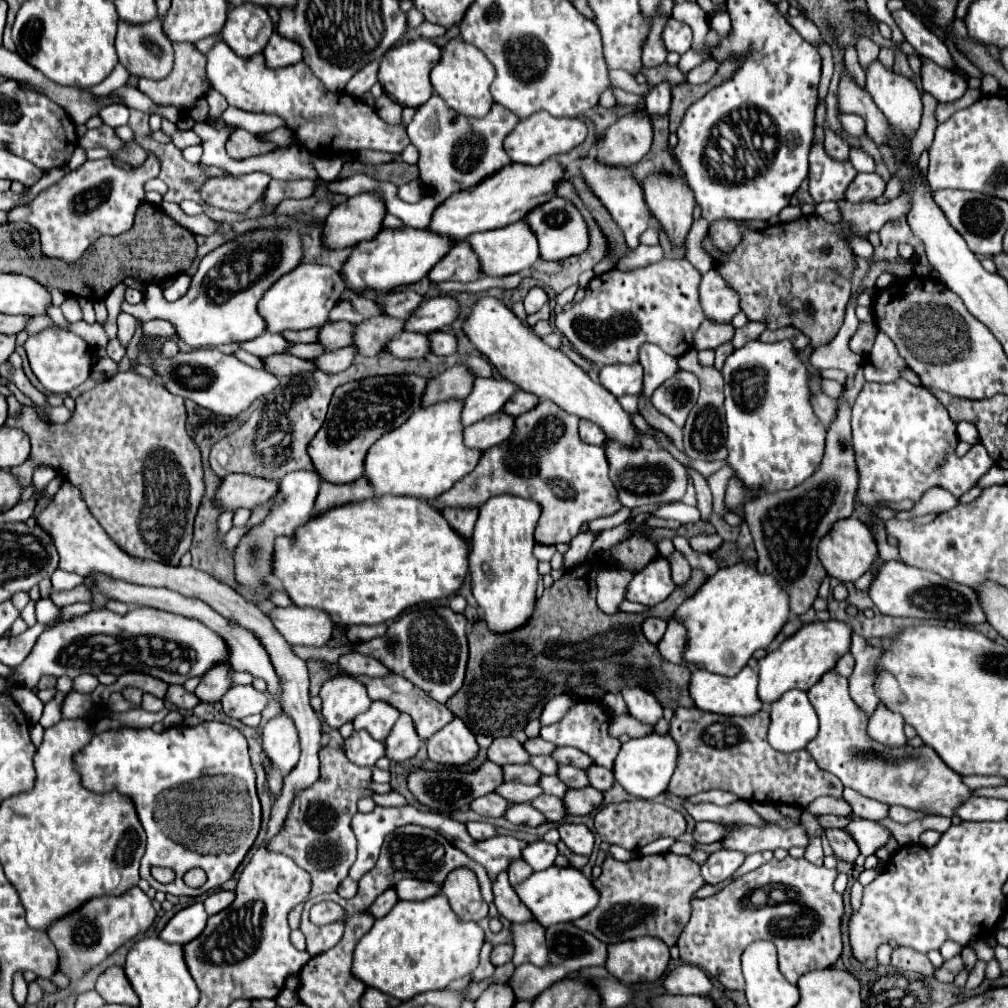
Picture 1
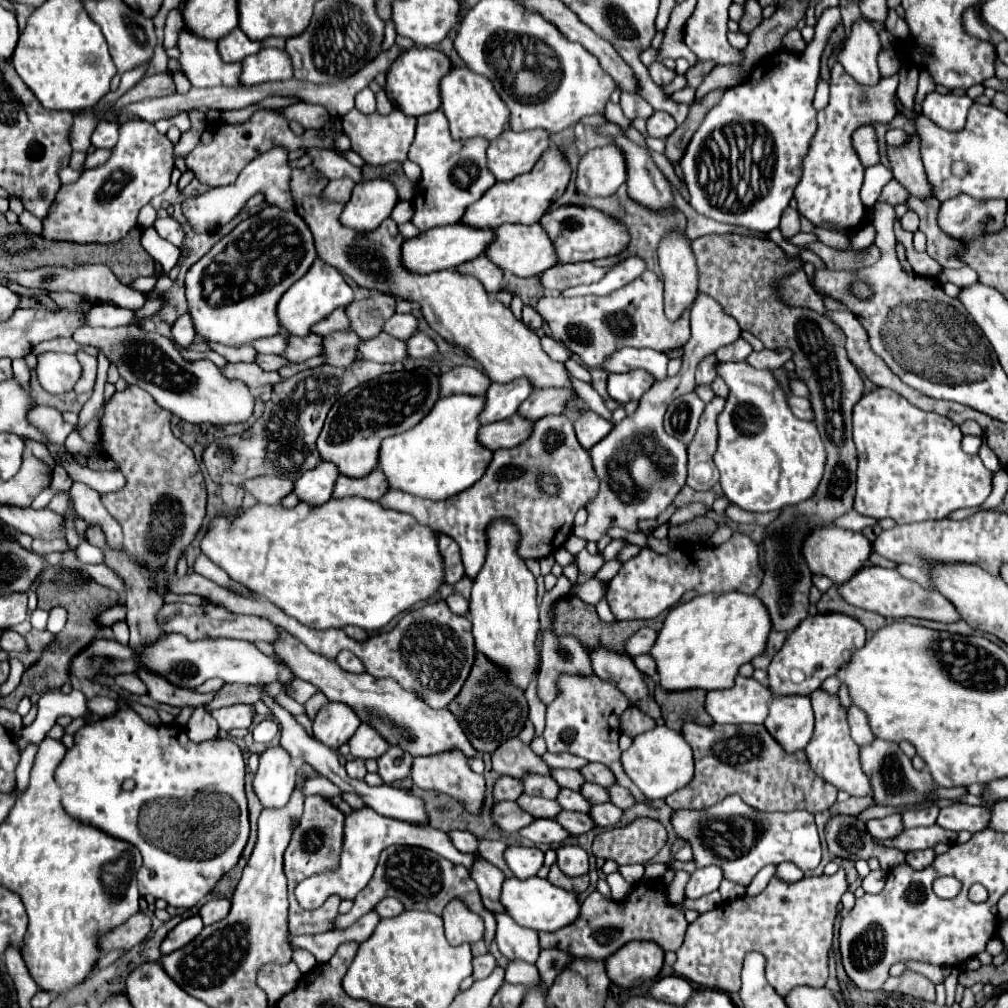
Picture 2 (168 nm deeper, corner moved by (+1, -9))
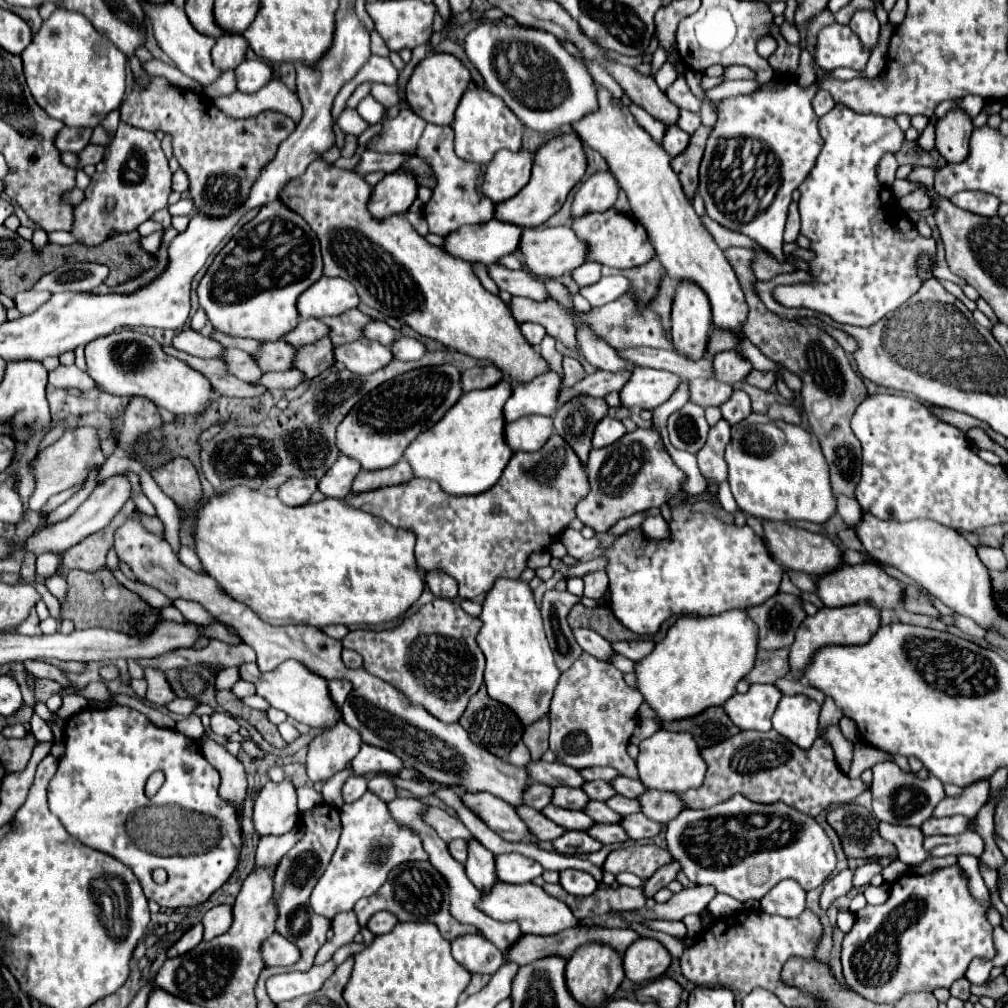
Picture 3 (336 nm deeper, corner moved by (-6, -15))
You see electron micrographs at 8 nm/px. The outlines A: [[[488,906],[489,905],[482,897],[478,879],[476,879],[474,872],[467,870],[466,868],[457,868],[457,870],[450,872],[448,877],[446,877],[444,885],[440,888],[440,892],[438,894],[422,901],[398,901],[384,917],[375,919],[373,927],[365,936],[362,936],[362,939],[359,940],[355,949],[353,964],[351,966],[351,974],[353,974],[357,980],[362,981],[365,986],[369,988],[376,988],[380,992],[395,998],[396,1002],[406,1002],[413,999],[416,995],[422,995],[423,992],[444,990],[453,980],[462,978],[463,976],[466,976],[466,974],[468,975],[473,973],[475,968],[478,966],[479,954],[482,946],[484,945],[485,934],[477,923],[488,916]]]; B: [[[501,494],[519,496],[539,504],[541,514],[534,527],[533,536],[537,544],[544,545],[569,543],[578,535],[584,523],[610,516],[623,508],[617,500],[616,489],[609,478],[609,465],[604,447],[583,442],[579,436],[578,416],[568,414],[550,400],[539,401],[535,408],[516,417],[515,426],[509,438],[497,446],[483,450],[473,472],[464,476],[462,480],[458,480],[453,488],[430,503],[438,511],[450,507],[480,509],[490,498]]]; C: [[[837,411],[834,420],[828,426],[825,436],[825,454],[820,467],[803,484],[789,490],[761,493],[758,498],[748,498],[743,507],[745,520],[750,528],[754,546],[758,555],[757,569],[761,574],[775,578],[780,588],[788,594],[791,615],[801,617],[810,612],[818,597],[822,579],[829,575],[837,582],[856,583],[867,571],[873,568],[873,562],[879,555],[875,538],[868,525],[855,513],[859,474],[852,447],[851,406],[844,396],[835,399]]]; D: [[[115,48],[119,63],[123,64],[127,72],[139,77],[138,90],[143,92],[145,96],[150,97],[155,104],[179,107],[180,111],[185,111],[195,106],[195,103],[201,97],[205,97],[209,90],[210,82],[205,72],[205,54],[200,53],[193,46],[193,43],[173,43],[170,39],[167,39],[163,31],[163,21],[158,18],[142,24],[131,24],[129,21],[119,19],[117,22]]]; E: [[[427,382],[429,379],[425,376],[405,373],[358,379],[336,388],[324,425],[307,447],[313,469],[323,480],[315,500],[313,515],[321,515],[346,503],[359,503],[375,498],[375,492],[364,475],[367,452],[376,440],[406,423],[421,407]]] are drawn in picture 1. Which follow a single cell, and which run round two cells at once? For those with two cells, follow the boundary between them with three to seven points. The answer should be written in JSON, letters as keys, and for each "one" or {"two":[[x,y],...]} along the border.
{"A":{"two":[[440,892],[445,896],[449,907],[460,920],[477,922]]},"B":"one","C":{"two":[[854,513],[845,518],[838,519],[820,538],[817,544],[817,557],[827,574]]},"D":{"two":[[173,43],[173,64],[169,73],[162,79],[139,77]]},"E":{"two":[[363,475],[343,483],[323,481]]}}

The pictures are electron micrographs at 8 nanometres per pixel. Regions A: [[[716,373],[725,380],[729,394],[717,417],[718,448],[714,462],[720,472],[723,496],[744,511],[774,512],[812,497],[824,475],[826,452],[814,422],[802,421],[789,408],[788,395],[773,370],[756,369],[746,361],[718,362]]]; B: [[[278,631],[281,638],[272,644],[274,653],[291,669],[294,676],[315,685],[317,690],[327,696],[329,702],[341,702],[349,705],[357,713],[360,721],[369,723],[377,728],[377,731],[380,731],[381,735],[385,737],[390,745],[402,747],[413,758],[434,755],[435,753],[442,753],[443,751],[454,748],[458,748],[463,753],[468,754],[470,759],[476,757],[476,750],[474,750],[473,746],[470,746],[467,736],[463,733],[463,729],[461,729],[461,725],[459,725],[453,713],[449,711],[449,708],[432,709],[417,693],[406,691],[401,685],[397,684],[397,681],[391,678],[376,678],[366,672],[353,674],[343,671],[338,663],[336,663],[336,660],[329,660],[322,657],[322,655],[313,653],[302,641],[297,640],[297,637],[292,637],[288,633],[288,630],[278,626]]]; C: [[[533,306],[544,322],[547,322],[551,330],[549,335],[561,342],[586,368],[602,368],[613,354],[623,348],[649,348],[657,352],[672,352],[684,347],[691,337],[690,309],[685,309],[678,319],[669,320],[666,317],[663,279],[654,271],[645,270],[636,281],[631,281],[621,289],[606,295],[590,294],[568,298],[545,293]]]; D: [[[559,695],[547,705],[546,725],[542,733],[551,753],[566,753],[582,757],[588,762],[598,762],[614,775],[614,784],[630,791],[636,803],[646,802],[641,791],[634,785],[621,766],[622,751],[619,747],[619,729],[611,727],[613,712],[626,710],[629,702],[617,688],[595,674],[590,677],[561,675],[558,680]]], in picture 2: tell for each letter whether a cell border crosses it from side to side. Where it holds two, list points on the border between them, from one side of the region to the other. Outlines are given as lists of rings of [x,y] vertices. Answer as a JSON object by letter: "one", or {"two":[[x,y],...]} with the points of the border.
{"A":"one","B":"one","C":"one","D":"one"}

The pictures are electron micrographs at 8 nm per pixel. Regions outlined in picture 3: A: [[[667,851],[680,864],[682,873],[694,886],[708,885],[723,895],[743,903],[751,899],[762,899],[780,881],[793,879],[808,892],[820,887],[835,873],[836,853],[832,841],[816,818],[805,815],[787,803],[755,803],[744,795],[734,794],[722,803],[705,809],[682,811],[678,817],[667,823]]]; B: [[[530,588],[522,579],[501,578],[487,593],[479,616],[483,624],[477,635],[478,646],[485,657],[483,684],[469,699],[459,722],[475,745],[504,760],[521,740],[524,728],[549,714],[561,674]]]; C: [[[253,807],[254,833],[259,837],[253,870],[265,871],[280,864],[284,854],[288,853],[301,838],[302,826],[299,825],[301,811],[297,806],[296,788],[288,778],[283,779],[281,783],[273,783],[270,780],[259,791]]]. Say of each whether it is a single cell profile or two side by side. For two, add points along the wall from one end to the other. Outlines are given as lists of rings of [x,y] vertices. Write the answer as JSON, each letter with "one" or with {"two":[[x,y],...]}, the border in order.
{"A":"one","B":{"two":[[484,683],[486,692],[495,701],[507,706],[524,727]]},"C":{"two":[[298,825],[277,837],[267,836],[259,838]]}}

